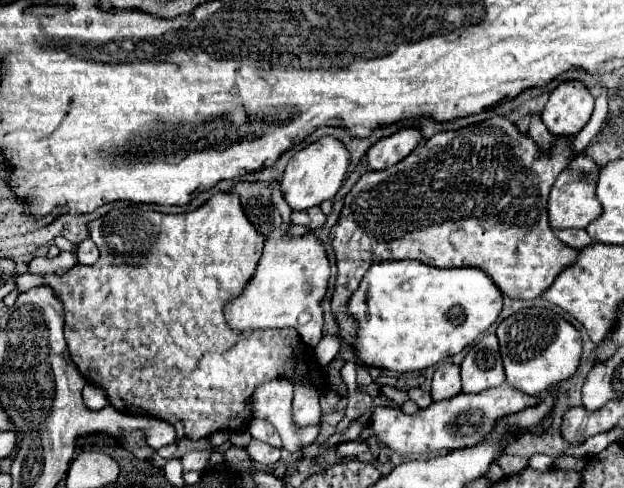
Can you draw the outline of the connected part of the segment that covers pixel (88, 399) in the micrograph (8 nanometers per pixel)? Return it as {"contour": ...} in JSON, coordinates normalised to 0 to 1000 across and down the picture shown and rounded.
{"contour":[[[136,789],[133,822],[136,822],[136,830],[143,830],[143,838],[165,838],[168,834],[168,809],[162,801],[139,801],[139,789]]]}

